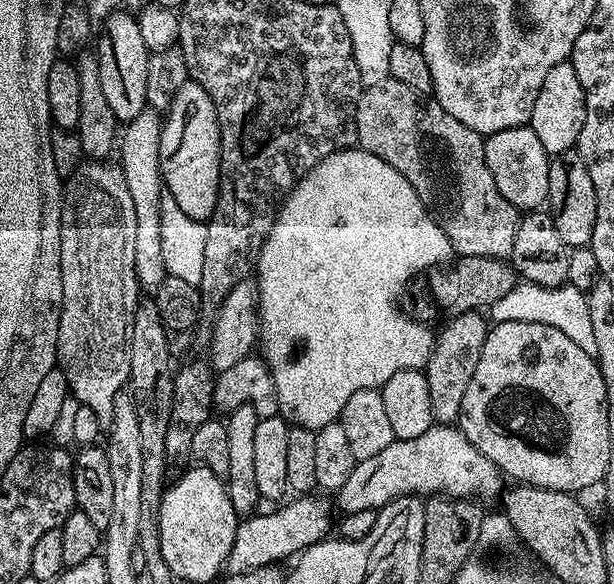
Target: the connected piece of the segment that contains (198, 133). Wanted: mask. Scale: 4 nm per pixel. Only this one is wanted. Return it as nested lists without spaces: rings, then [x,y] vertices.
[[[186,82],[174,95],[173,103],[164,112],[159,141],[161,182],[164,190],[187,213],[187,217],[208,221],[217,208],[221,184],[221,130],[215,105],[207,89],[198,83]]]

